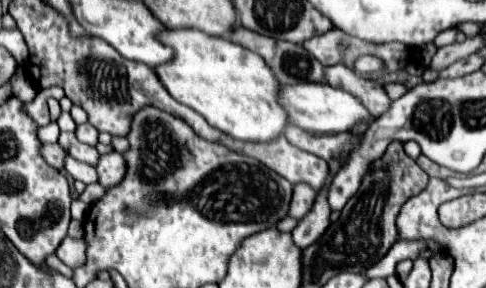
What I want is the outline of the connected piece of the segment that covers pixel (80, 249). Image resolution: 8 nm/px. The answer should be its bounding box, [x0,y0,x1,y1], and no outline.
[55,238,85,268]

